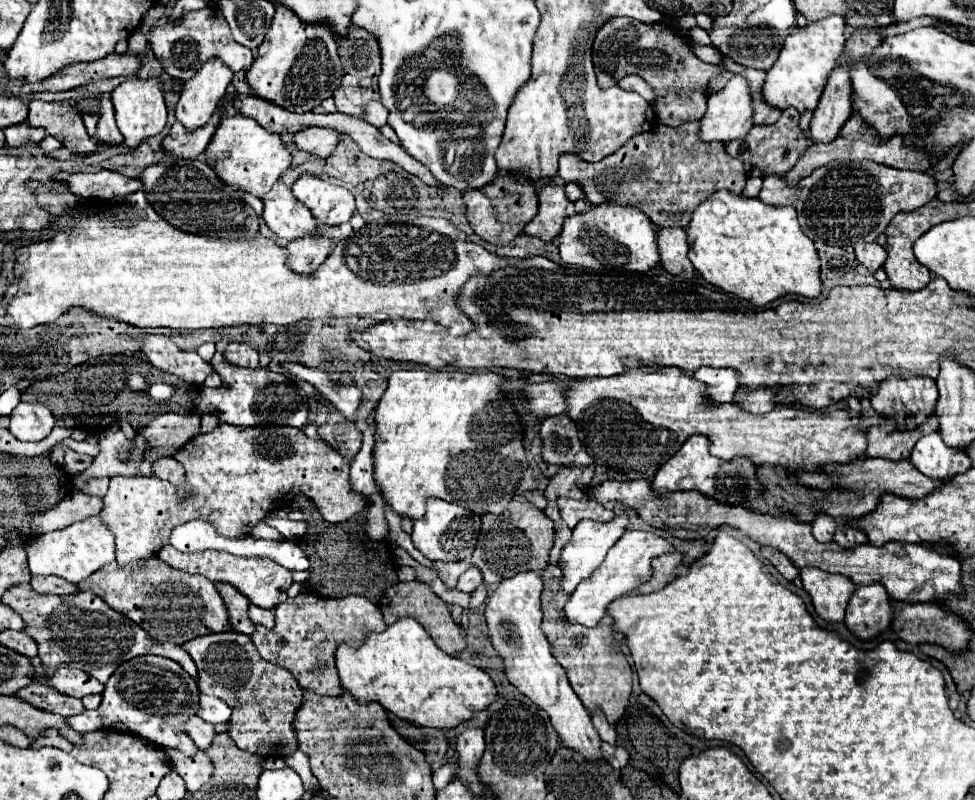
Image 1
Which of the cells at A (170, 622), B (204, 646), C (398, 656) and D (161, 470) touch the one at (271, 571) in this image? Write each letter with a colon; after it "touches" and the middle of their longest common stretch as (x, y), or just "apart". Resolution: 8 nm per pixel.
A: touches (185, 571)
B: apart
C: apart
D: apart

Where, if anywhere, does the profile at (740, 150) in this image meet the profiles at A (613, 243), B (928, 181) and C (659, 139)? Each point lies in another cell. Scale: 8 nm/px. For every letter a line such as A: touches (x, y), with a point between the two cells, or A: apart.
A: apart
B: touches (773, 173)
C: touches (736, 158)

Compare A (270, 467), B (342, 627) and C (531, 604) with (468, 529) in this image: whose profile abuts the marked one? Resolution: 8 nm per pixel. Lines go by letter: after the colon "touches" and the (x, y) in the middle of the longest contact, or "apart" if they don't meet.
A: apart
B: apart
C: apart

